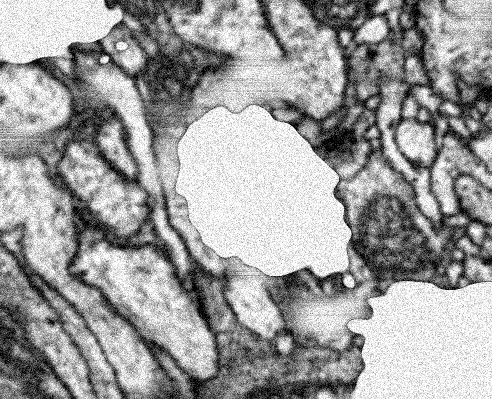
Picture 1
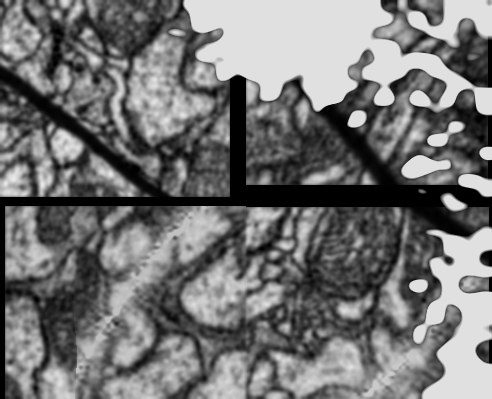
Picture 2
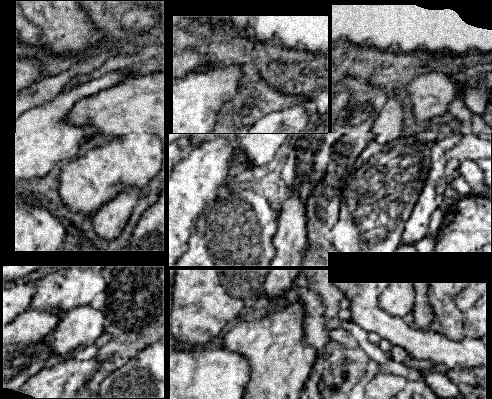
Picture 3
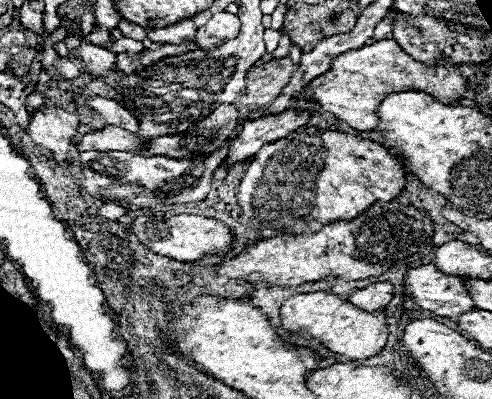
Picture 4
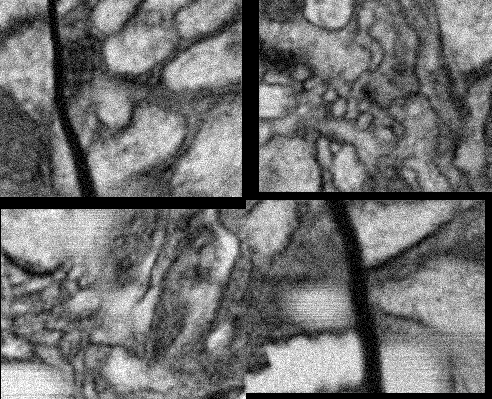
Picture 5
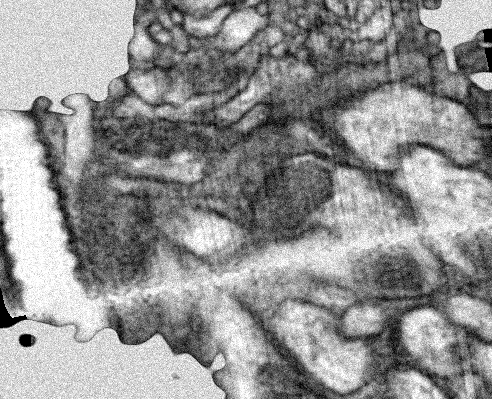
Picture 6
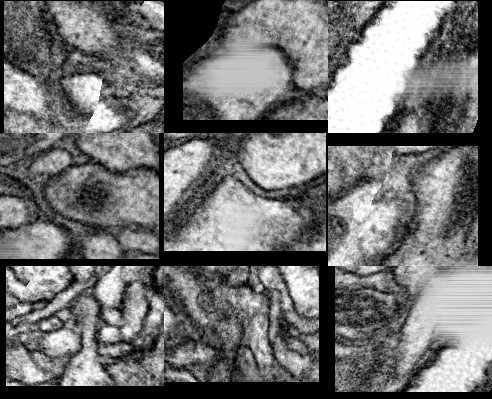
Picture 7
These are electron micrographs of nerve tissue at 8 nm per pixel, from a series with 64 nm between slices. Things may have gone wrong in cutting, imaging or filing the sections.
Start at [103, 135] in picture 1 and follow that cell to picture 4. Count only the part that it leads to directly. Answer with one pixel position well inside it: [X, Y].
[376, 296]

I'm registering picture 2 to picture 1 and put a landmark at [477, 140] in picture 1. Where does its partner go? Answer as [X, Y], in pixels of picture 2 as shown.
[10, 131]

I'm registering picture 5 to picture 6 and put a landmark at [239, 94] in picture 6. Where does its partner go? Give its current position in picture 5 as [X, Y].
[420, 178]

